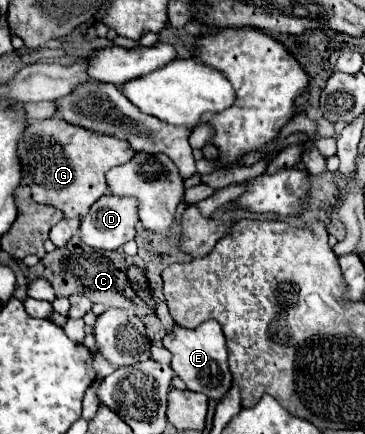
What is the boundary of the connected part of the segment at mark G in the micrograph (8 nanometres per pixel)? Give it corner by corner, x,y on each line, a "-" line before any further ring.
50,118
36,122
32,120
26,128
26,136
20,144
20,160
22,160
22,184
28,184
32,188
32,198
38,204
50,204
64,212
64,216
84,216
88,214
90,206
106,194
106,172
114,166
126,164
132,160
136,152
130,148
128,140
120,140
116,136
106,136
100,132
90,132
82,126
74,126
62,118

